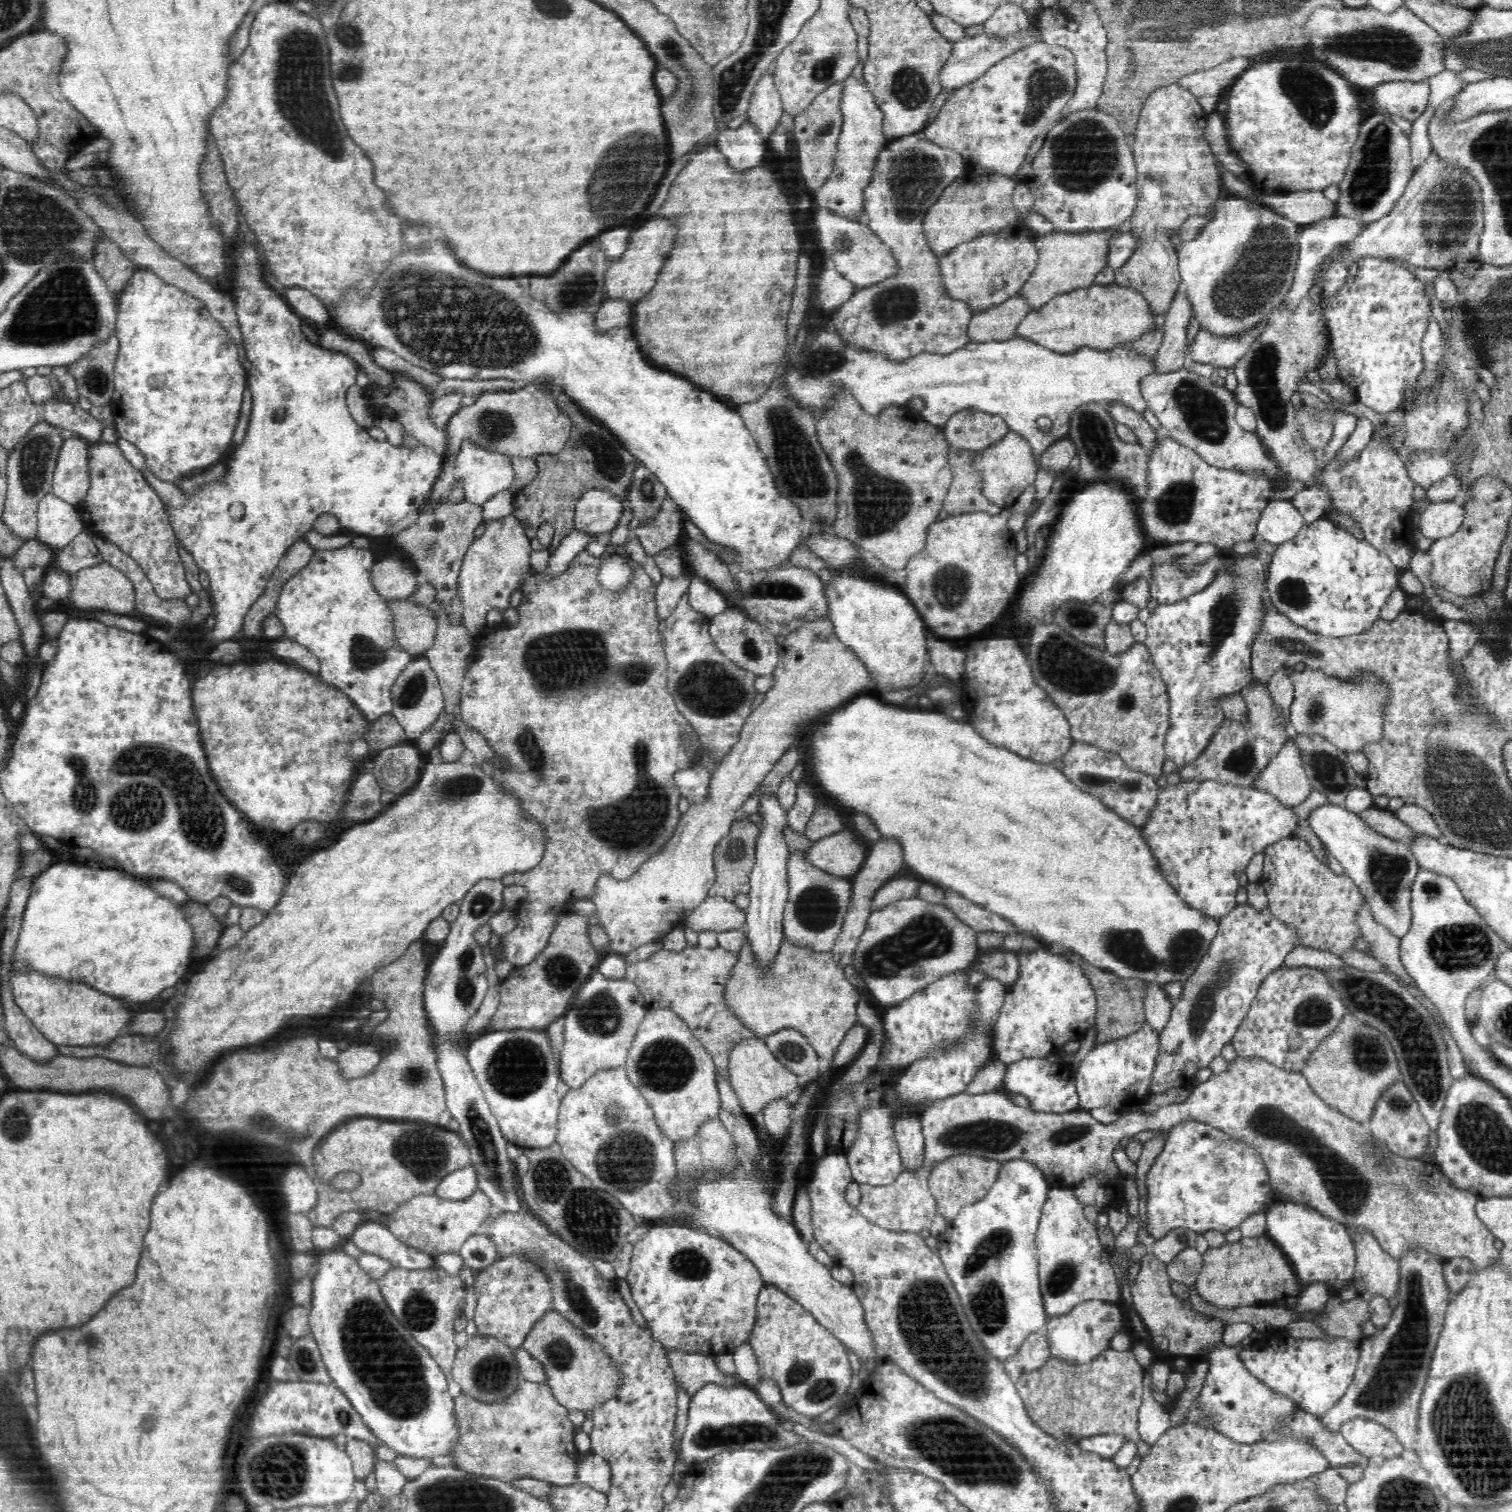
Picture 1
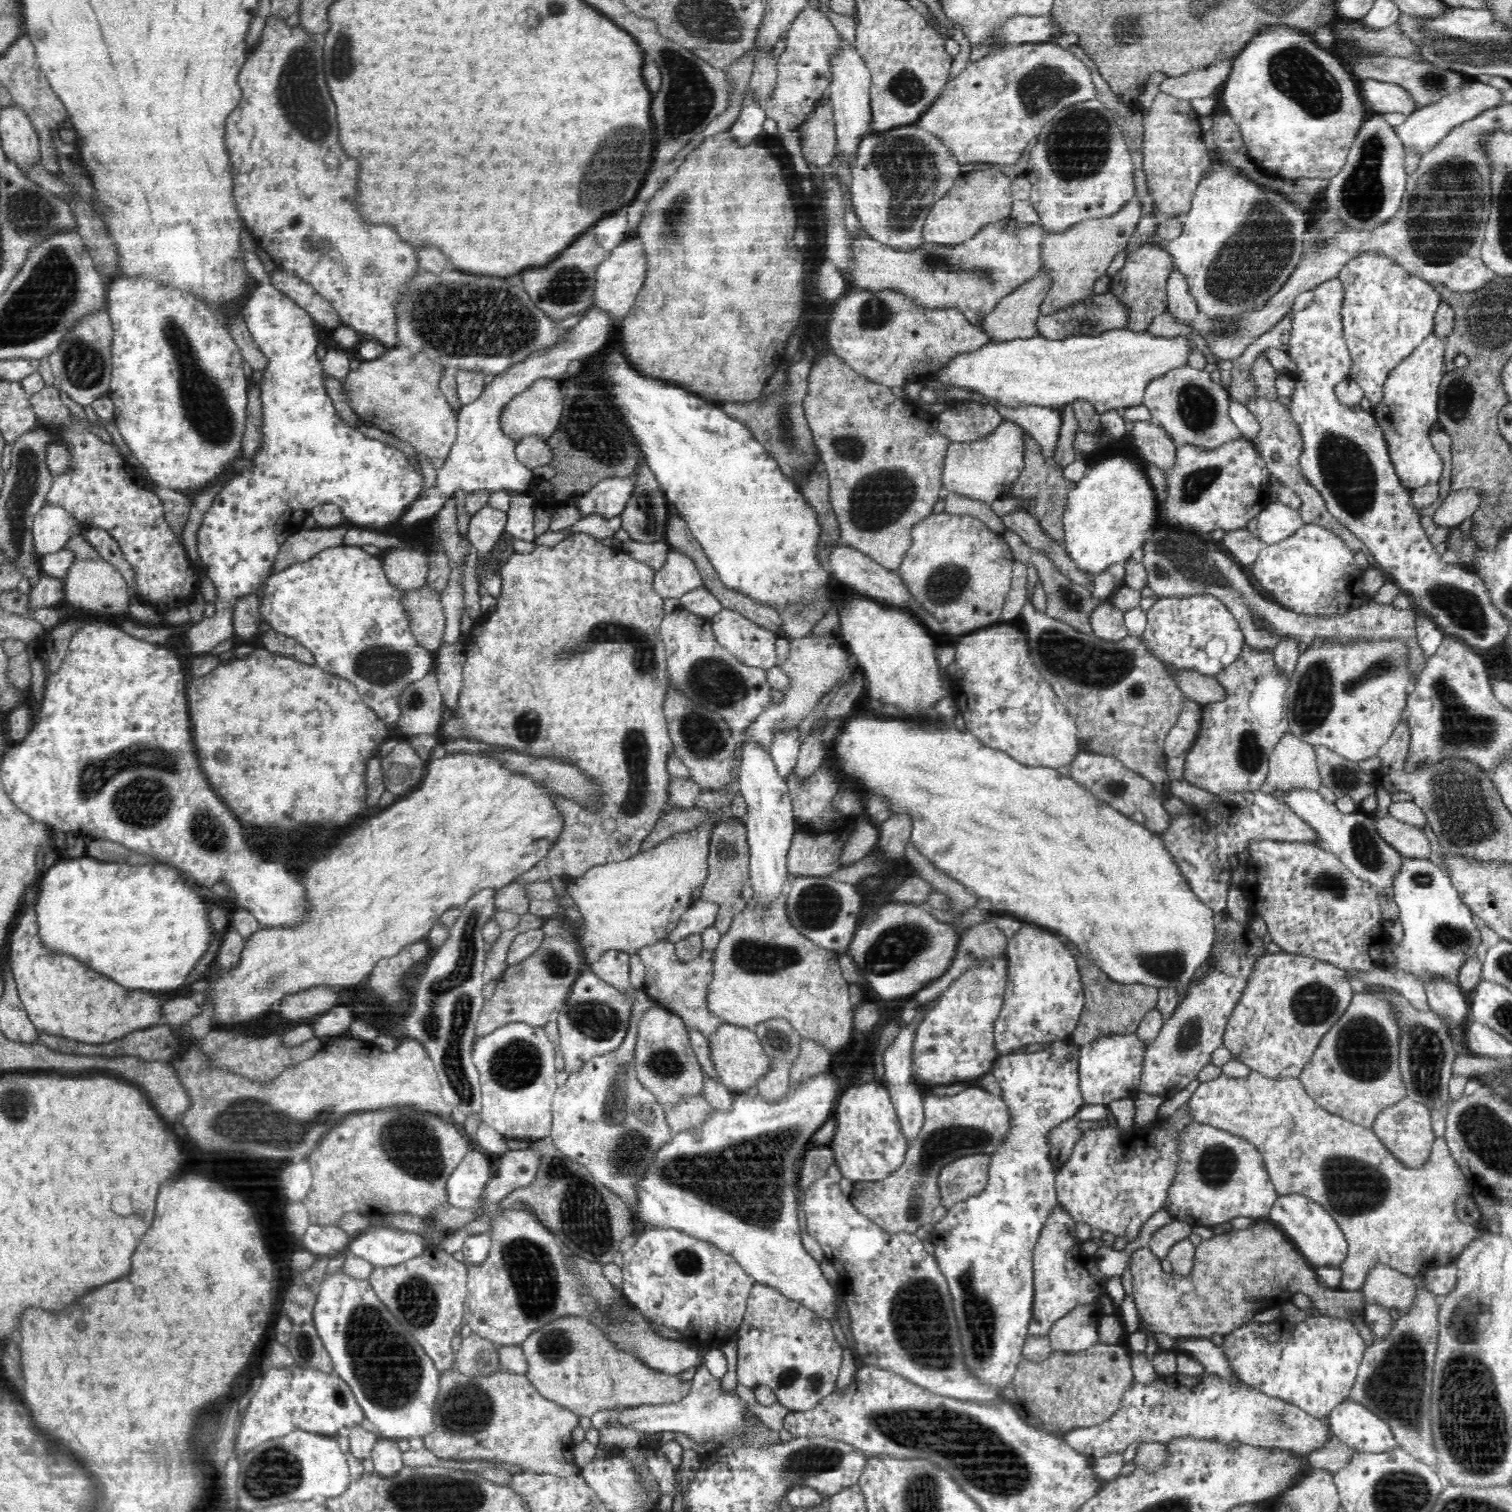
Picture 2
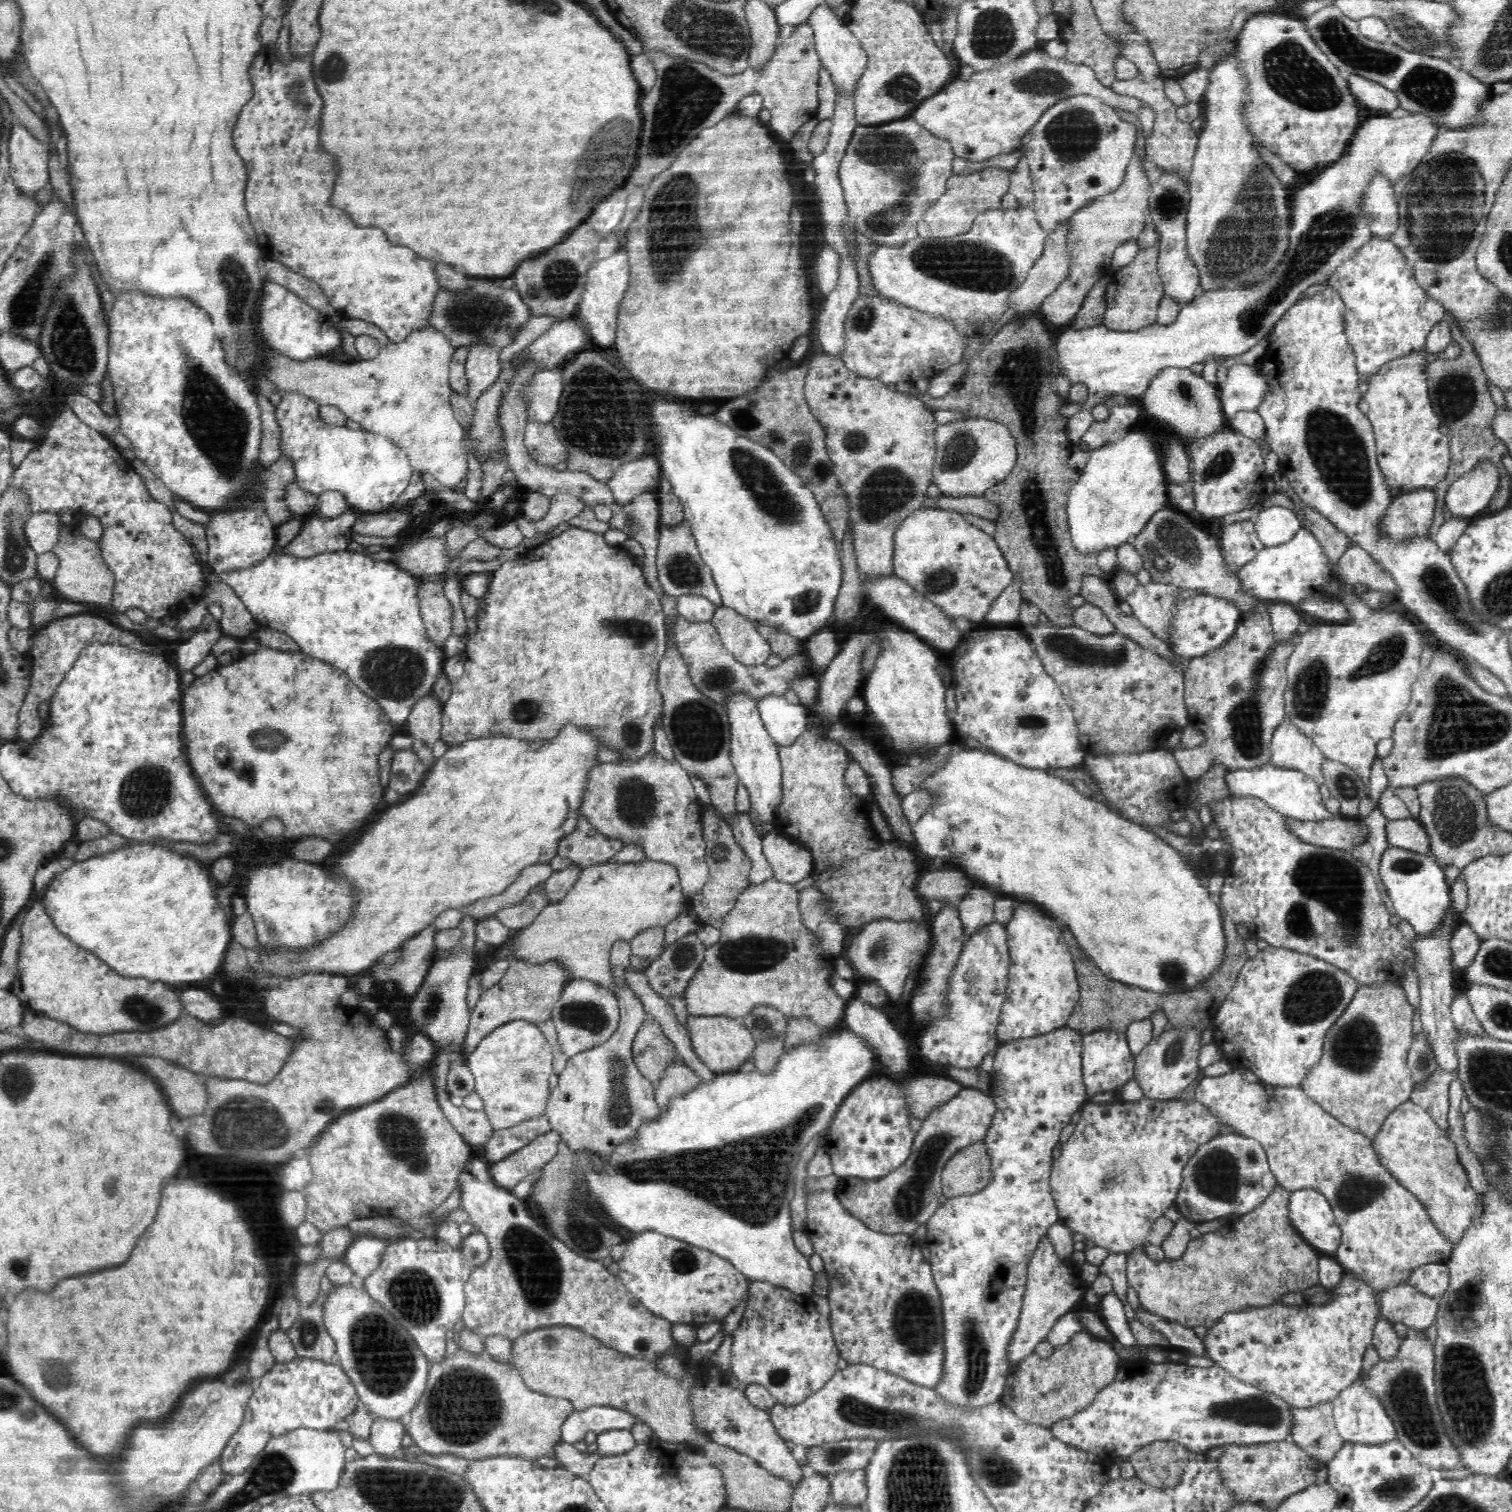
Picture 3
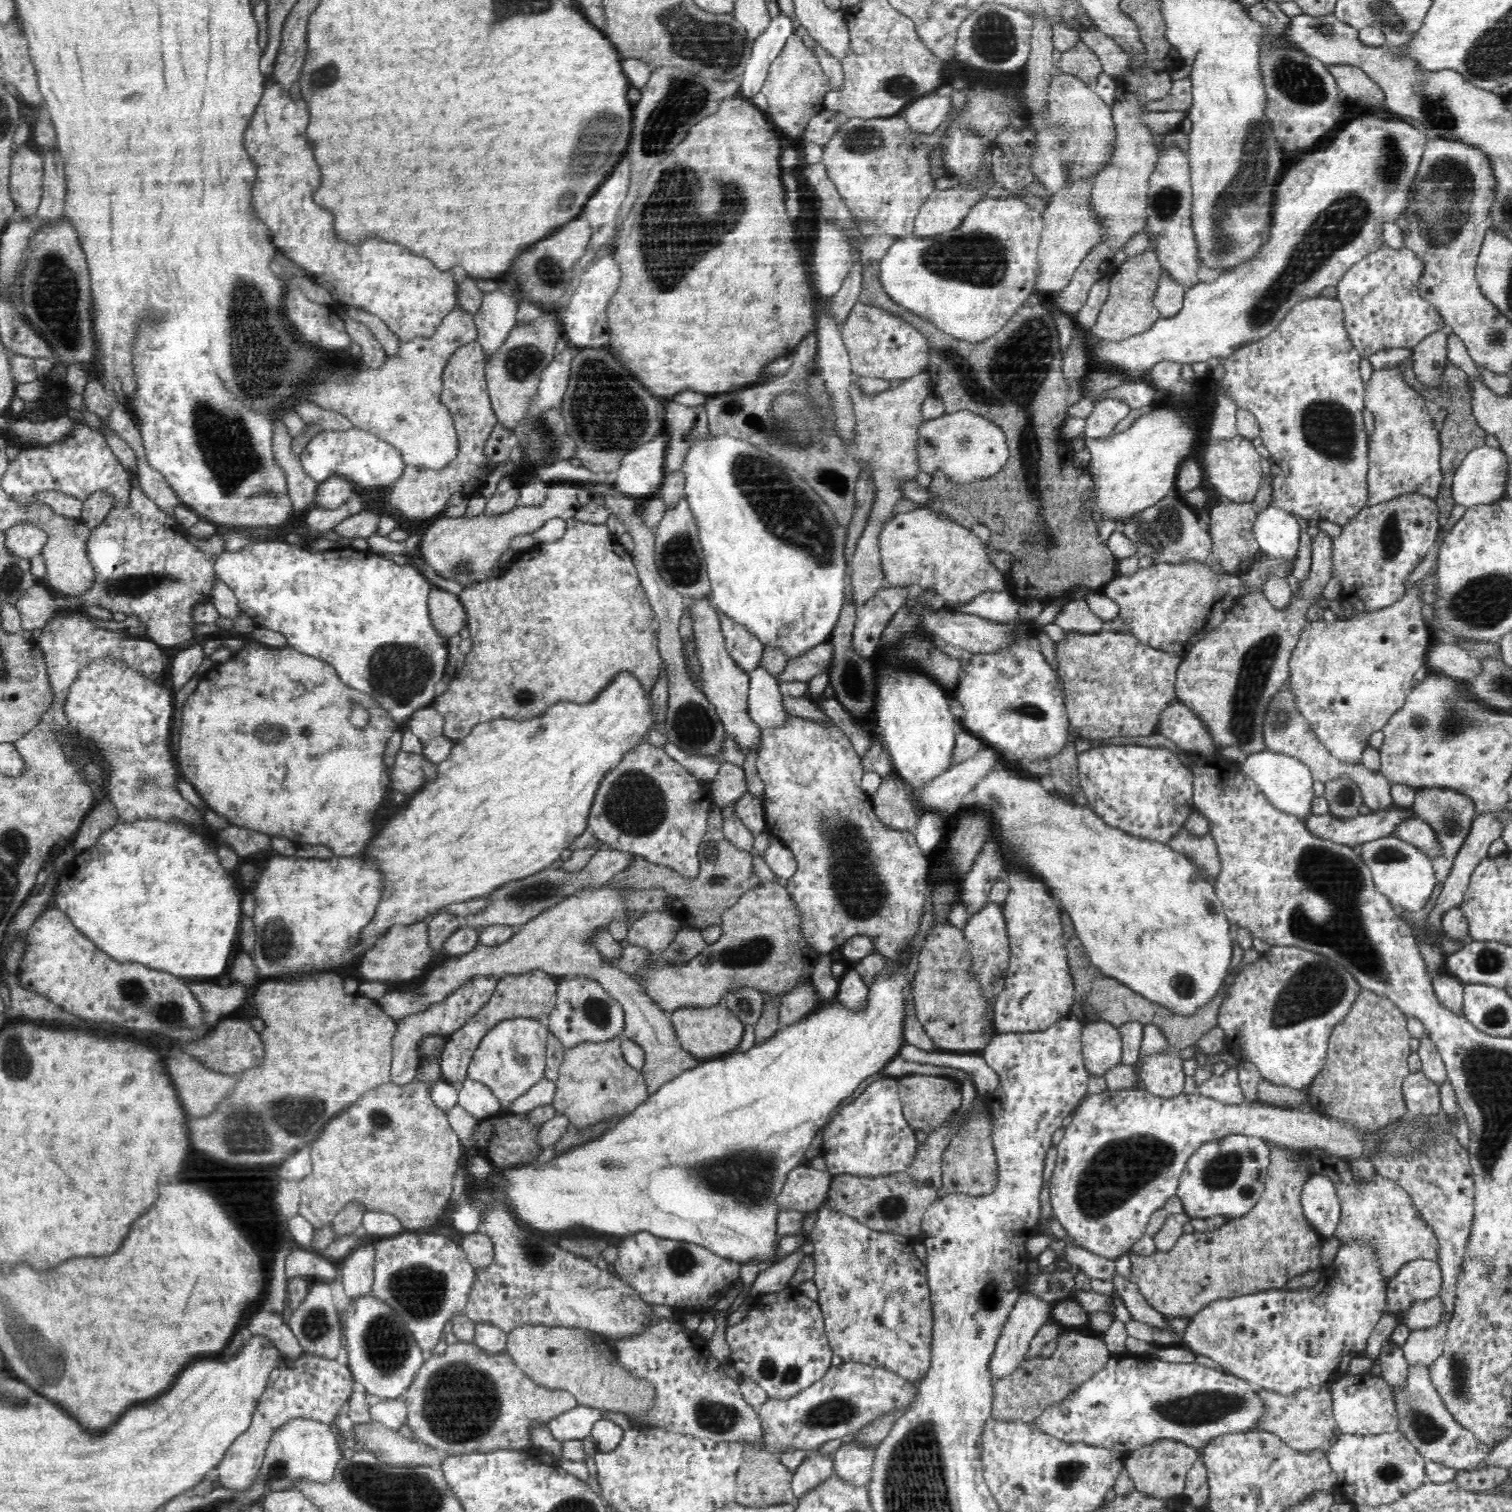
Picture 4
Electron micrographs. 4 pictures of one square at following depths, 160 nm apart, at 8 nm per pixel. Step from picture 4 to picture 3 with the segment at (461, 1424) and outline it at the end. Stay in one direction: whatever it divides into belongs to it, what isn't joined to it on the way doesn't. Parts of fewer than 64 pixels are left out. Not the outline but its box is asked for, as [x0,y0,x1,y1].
[405,1329,575,1460]

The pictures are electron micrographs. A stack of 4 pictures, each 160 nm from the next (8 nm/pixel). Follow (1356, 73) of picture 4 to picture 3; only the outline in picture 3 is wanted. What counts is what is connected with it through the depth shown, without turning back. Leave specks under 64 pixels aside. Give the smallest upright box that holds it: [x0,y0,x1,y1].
[1347,76,1399,110]

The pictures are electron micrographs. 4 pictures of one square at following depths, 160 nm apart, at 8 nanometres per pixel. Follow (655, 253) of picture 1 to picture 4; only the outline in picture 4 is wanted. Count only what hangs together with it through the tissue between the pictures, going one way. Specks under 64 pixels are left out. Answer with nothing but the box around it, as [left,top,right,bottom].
[560,254,622,349]

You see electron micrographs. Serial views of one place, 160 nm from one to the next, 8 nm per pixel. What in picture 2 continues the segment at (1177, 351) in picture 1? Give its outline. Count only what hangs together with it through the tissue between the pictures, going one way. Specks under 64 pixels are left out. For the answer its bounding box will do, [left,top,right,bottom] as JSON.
[1167,267,1199,325]

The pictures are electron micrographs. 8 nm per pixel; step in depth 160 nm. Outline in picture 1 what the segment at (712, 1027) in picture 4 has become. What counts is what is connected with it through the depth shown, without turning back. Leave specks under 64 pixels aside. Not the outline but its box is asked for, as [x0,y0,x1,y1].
[731,1044,806,1117]

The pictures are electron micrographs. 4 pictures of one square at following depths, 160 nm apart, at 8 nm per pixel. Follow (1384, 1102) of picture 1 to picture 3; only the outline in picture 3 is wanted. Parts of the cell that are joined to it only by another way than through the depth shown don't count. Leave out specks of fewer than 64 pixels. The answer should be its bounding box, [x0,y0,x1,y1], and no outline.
[1373,1100,1479,1250]

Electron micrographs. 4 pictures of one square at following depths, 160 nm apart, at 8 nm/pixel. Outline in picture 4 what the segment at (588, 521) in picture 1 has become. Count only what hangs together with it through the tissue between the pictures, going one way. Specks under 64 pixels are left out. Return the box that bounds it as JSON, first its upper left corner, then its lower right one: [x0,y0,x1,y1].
[612,434,668,499]

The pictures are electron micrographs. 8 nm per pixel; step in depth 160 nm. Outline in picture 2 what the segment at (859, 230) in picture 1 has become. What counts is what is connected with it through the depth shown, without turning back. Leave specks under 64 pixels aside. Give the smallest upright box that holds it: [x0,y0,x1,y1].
[849,218,1044,326]

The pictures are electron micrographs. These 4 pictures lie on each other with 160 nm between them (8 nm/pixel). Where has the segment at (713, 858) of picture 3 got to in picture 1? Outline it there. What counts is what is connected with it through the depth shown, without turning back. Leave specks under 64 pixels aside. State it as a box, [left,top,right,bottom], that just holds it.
[710,819,760,901]

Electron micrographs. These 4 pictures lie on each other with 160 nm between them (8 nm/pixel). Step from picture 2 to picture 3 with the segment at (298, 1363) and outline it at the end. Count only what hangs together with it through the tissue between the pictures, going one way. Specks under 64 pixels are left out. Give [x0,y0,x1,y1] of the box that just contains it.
[285,1275,336,1364]

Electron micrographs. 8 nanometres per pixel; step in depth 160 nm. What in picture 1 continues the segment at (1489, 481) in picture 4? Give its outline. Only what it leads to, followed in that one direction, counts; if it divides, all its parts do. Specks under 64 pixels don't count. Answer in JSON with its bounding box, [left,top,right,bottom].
[1415,500,1464,541]

